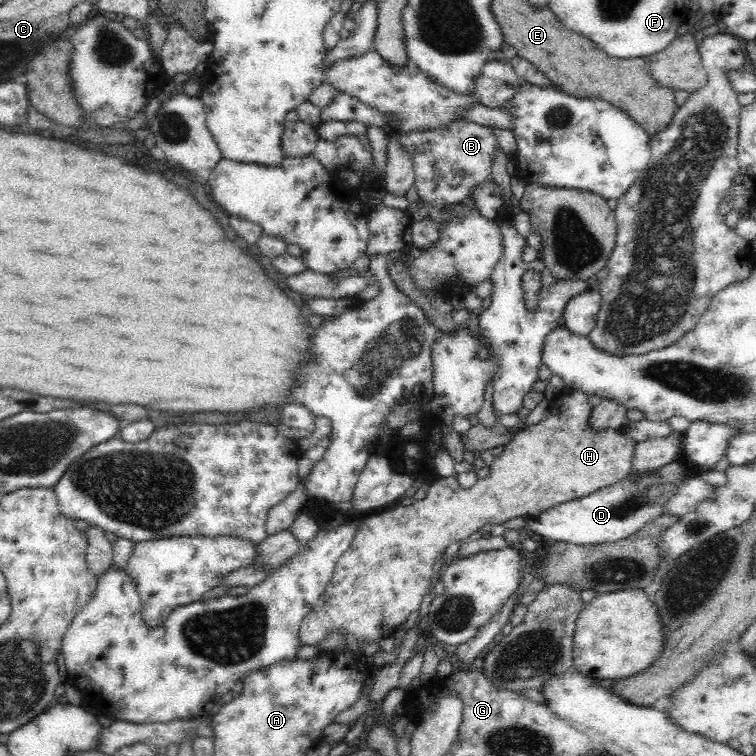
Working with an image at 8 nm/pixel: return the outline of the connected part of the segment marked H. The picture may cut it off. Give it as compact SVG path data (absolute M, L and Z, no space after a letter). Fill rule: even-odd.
M568 389L563 391L560 395L556 397L556 402L558 402L557 407L550 407L549 413L546 416L546 419L542 420L536 426L531 428L521 429L517 434L513 436L511 441L505 446L505 450L499 456L495 458L493 462L490 473L487 477L483 479L478 479L476 484L468 490L463 490L456 480L456 477L453 475L449 477L442 477L441 479L432 483L428 489L428 495L424 500L415 501L413 504L408 506L397 505L394 506L394 510L390 512L389 510L384 510L378 516L371 516L366 518L364 522L359 522L356 526L356 532L354 532L354 538L350 548L347 548L346 552L338 559L338 562L335 564L335 569L328 583L328 586L324 589L321 599L314 605L314 608L305 616L300 628L300 640L301 644L306 646L319 646L322 640L327 638L327 635L331 633L348 633L348 635L353 635L354 638L359 643L379 643L381 640L393 637L395 631L399 626L406 622L409 614L416 612L420 609L420 604L422 604L422 599L426 594L429 594L432 591L432 586L434 584L433 579L433 565L434 563L442 558L442 554L445 552L446 548L450 546L453 542L464 543L466 540L477 537L482 533L482 527L485 524L490 524L494 526L495 524L504 524L508 522L511 518L518 518L522 516L525 518L535 517L539 514L549 511L550 508L558 506L559 504L565 503L569 500L579 499L584 496L589 496L602 488L607 488L613 484L616 484L622 479L626 479L628 474L631 474L631 468L633 467L633 456L635 451L636 443L626 437L622 433L621 429L616 430L605 430L605 431L592 431L589 426L589 417L590 411L593 406L589 403L588 395L583 394L582 392L576 392L574 390ZM382 522L386 526L386 530L390 530L392 534L390 536L382 536Z

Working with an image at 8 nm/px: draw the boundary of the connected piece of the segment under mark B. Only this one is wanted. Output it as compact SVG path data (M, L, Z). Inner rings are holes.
M456 121L445 129L398 135L415 168L415 188L433 209L467 199L474 184L489 178L495 152L500 149L493 129L475 122Z

